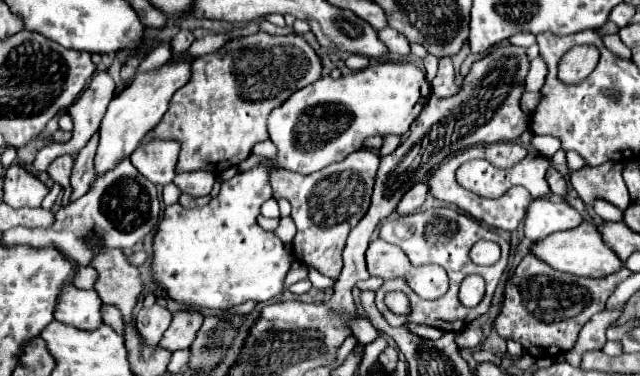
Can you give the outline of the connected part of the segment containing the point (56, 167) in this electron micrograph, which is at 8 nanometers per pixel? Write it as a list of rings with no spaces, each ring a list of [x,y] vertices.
[[[61,155],[57,157],[51,165],[49,165],[49,175],[53,181],[61,183],[65,189],[65,197],[63,197],[63,205],[69,203],[69,193],[71,193],[71,185],[69,185],[69,177],[71,177],[71,167],[73,167],[73,157],[71,155]]]

